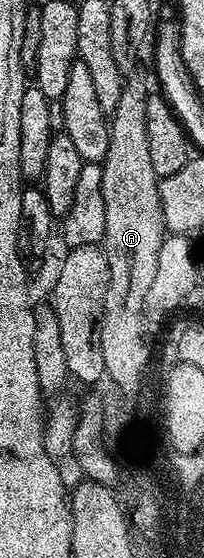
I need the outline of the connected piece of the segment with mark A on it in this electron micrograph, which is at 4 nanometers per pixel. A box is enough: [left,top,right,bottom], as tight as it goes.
[100,74,166,388]

